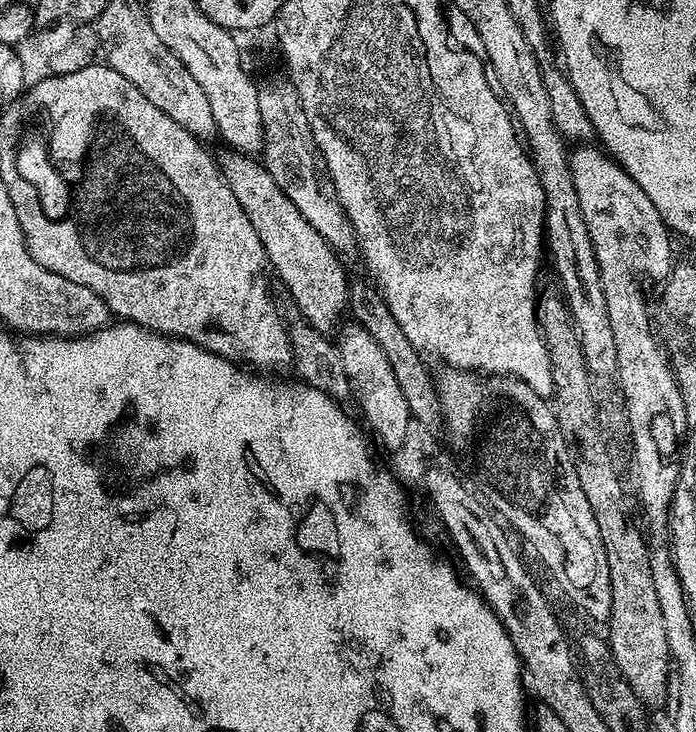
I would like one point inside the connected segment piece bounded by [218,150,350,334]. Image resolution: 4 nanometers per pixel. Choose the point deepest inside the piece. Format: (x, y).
(309, 267)

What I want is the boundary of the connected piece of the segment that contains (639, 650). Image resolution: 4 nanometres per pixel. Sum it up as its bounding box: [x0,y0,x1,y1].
[605,519,671,704]

